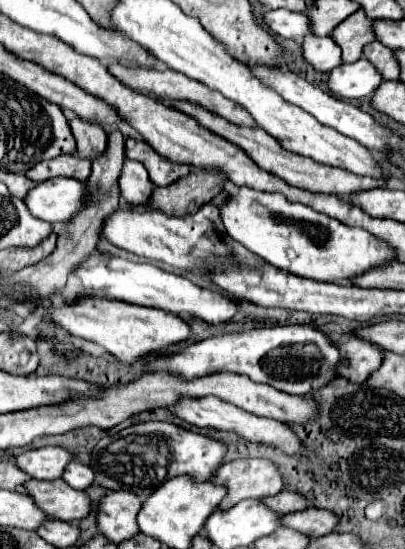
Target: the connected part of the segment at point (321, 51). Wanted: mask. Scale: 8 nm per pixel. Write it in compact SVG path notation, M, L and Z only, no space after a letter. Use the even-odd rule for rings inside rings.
M310 34L308 38L304 38L302 48L306 62L310 62L320 72L330 72L342 64L342 50L330 36L320 38Z

